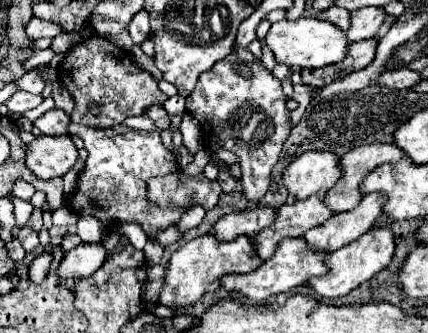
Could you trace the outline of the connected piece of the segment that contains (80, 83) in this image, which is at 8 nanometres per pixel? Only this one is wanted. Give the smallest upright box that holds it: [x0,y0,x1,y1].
[58,33,168,127]

